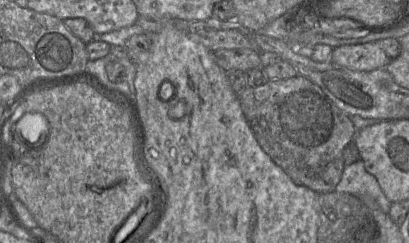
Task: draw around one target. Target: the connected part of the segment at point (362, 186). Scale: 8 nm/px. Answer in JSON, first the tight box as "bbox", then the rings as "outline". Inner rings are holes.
{"bbox":[336,160,391,213],"outline":[[[361,160],[345,166],[336,191],[356,197],[368,195],[384,213],[389,213],[391,202],[384,195],[376,178],[366,171]]]}

